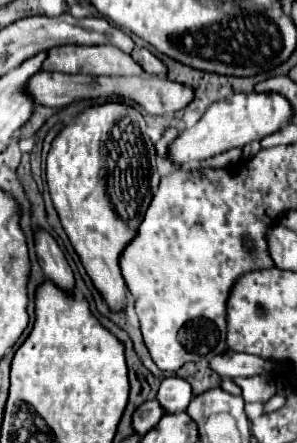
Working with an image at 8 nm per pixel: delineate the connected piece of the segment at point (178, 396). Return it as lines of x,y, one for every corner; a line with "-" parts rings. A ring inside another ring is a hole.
166,377
162,379
162,385
158,389
158,401
166,409
166,413
184,411
192,399
190,383
180,377

